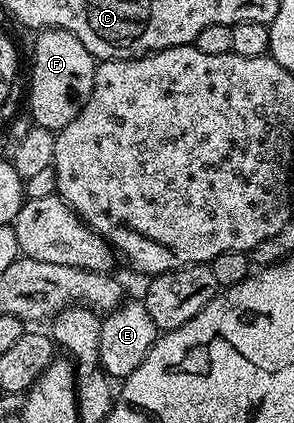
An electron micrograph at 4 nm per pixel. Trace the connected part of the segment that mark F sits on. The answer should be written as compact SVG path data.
M57 27L41 30L32 47L32 88L26 95L26 107L30 112L31 122L37 127L45 127L53 133L60 131L86 105L90 93L94 89L94 73L98 62L74 37L74 33L63 31Z

